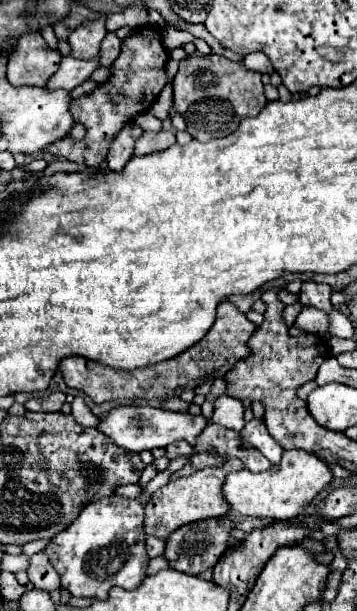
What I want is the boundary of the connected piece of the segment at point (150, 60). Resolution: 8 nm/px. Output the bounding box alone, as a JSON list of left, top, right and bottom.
[48,27,168,167]

